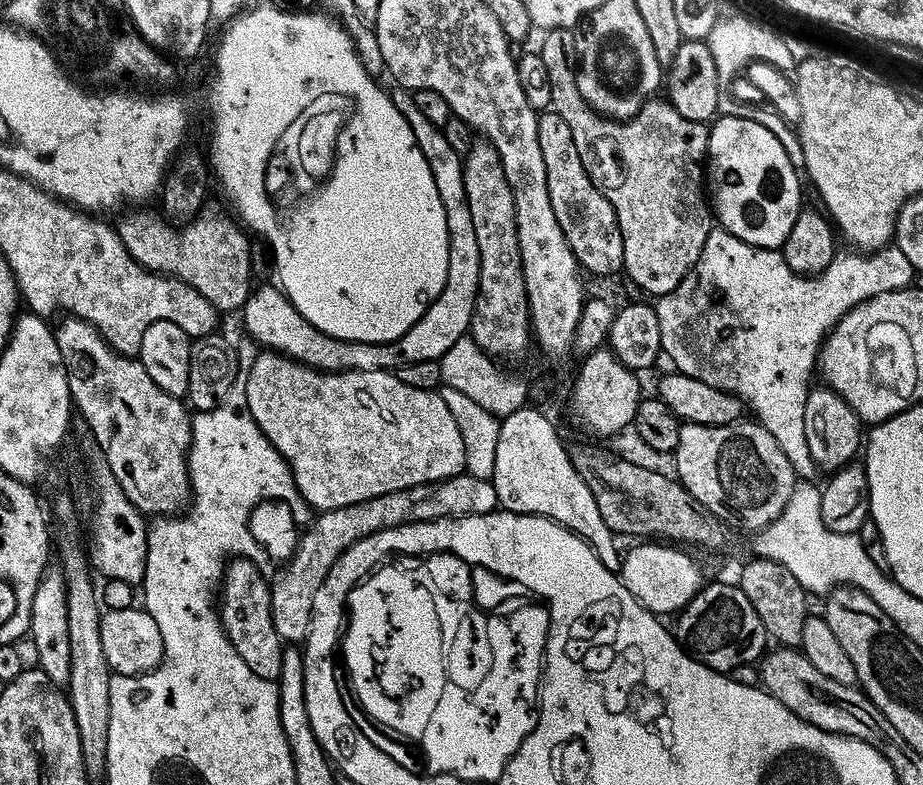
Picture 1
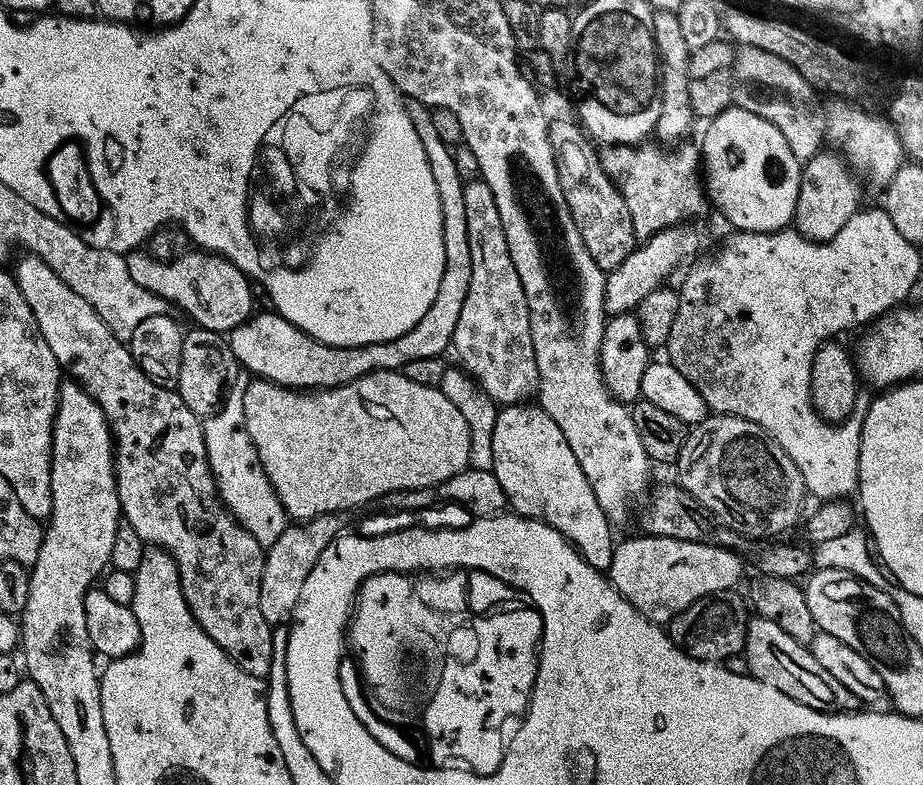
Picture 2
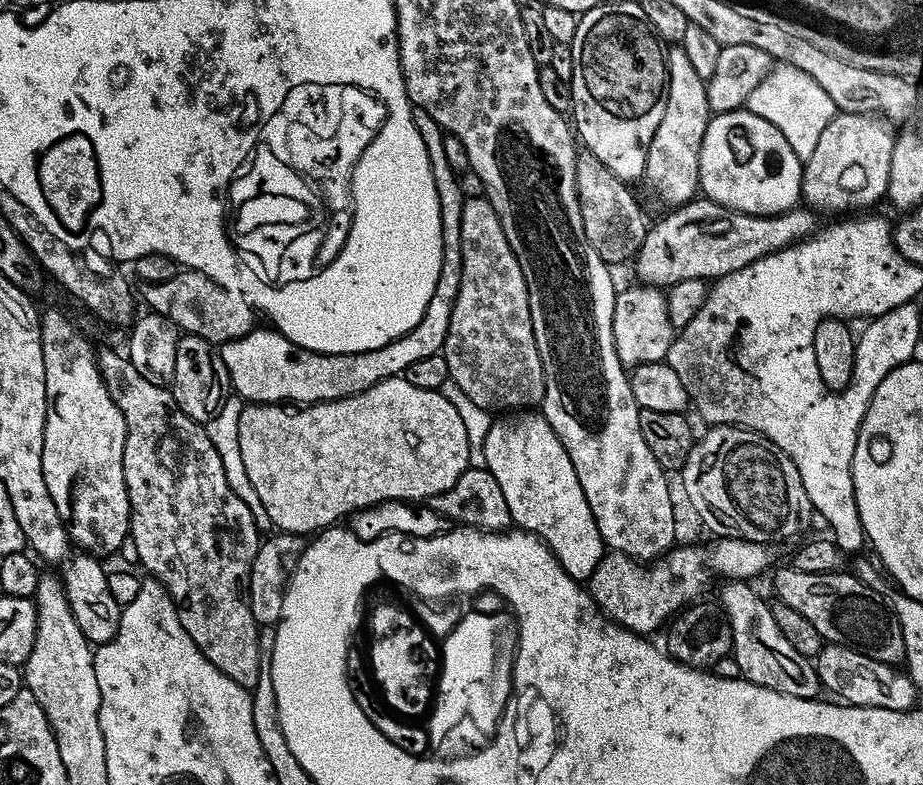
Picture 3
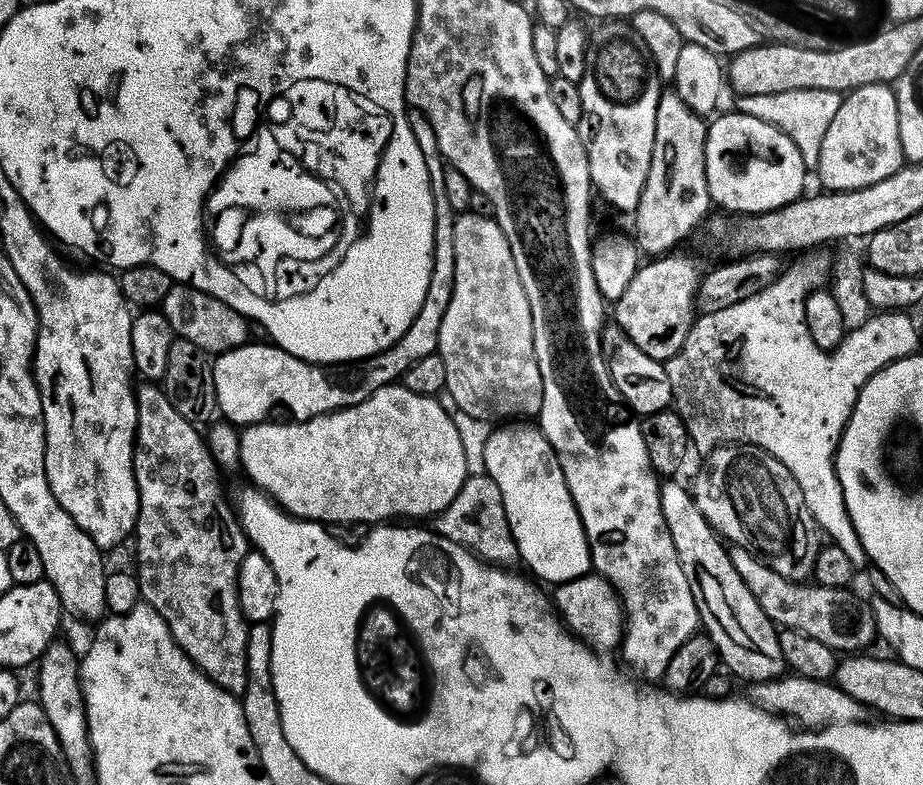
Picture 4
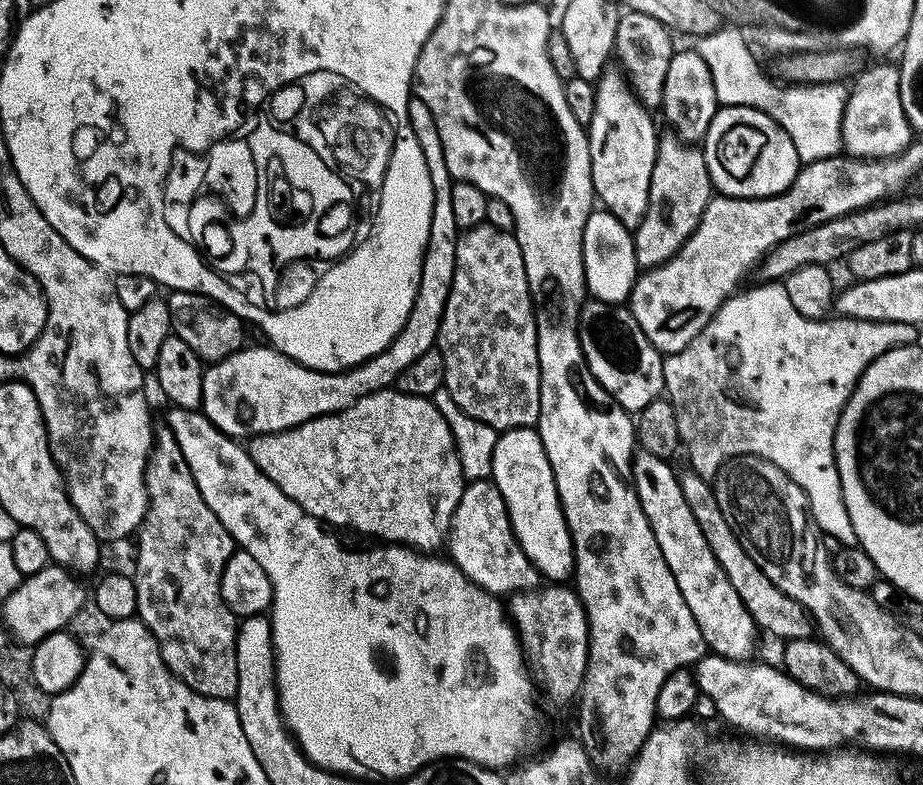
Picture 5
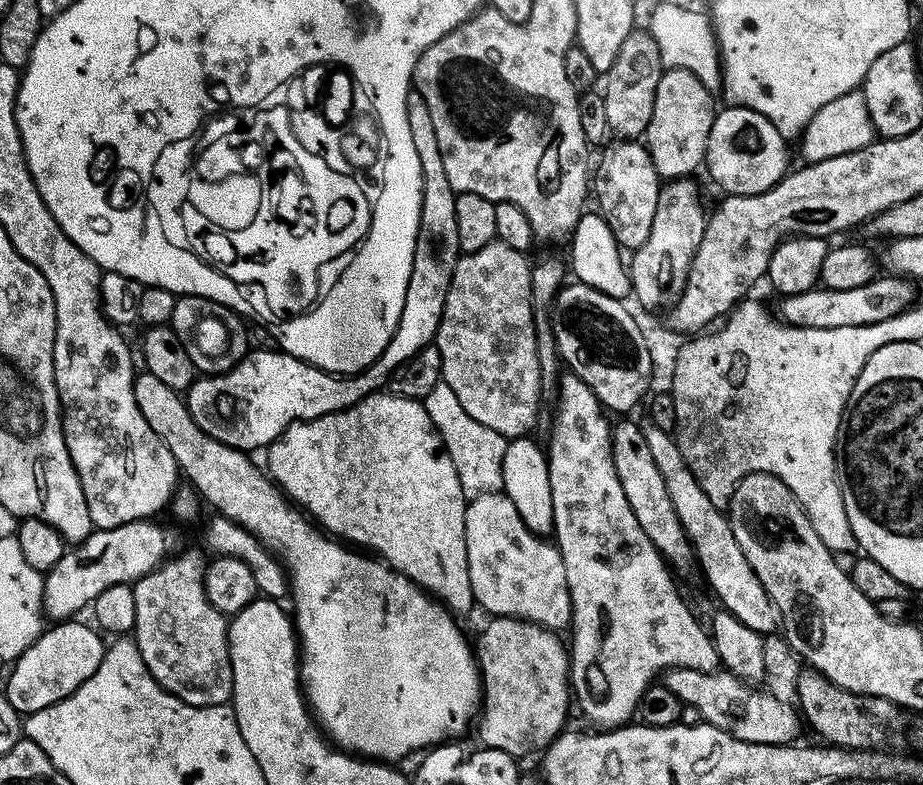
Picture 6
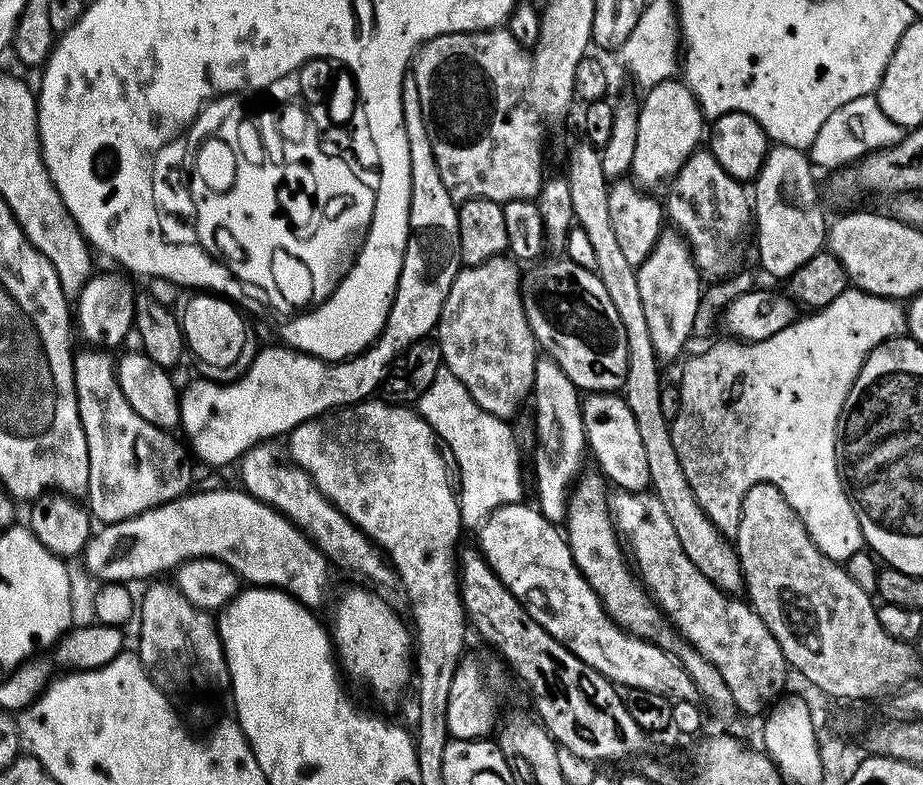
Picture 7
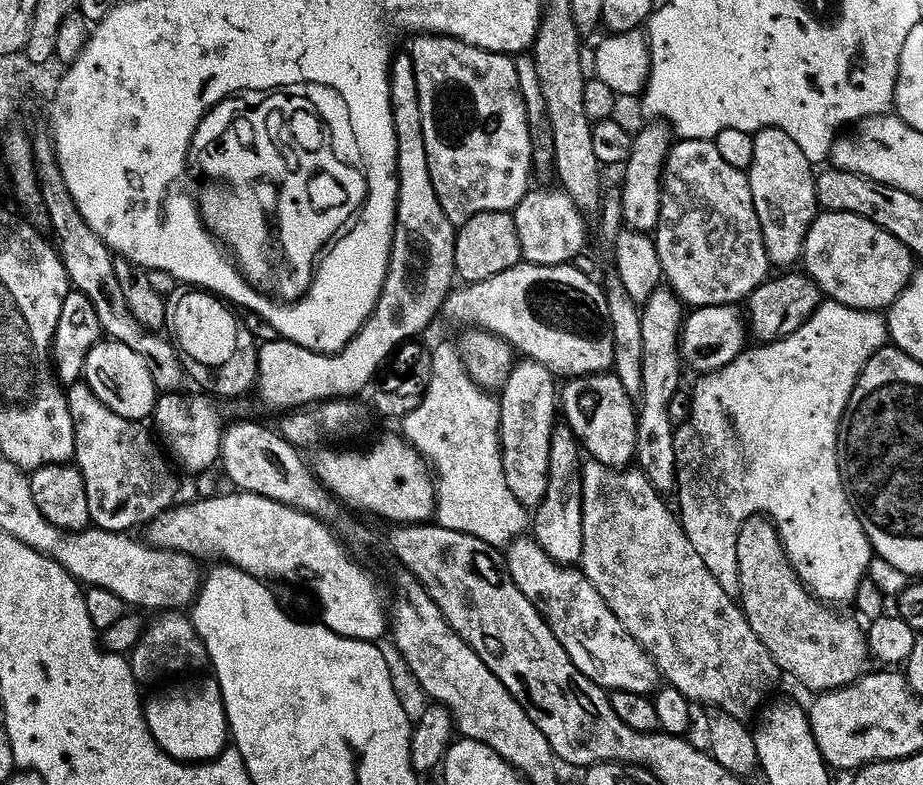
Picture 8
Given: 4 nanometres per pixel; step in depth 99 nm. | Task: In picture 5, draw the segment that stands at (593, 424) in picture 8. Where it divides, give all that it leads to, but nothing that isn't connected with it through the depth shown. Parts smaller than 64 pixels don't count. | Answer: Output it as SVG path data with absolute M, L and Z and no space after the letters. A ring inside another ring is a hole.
M643 450L637 451L632 458L632 484L636 488L638 494L638 502L642 506L642 510L646 514L646 518L650 522L650 530L654 530L654 538L658 538L658 546L662 550L662 558L666 558L666 566L670 566L670 574L674 574L674 582L678 582L678 590L682 590L682 598L686 598L686 606L690 606L690 614L694 614L694 622L698 622L698 630L702 630L702 638L705 645L715 655L724 656L727 660L743 660L747 661L748 656L757 651L758 629L754 618L750 618L750 610L746 610L746 606L742 602L742 598L738 598L738 590L734 590L734 586L730 586L730 578L726 578L726 570L722 570L722 566L718 566L718 558L714 558L714 550L710 550L710 542L706 542L706 534L702 534L702 529L698 527L698 522L694 519L690 506L686 506L686 494L682 494L682 486L677 469L672 469L673 465L662 458L654 458L654 454L646 454Z

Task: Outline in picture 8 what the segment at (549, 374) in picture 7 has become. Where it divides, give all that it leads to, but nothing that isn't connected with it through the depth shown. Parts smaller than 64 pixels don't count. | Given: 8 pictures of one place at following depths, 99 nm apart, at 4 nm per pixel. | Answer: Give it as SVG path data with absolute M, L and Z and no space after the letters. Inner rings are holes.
M565 423L552 429L549 450L549 478L543 500L532 516L532 536L559 564L577 565L582 554L581 470L579 440Z

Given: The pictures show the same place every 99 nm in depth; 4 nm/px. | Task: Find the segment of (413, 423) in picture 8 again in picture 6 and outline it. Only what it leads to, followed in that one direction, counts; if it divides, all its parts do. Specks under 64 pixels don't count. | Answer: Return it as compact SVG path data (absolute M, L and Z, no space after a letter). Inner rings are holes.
M443 382L434 386L434 390L426 394L422 403L426 414L430 414L430 422L434 422L444 451L454 462L454 470L458 470L458 478L465 497L471 498L483 492L501 491L504 487L502 462L504 451L508 449L508 440L490 430L490 426L474 422L474 418L470 418L470 414L466 414L466 410L462 408L462 402L458 402L454 390L450 390L450 386L446 386Z

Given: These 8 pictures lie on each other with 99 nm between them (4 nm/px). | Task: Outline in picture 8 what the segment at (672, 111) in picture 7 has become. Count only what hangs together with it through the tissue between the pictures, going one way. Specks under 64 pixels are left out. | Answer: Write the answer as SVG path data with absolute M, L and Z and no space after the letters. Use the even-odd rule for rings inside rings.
M659 123L652 124L633 135L631 152L624 163L624 178L620 182L623 225L631 232L651 233L658 227L661 214L662 171L668 151L672 146L670 132Z

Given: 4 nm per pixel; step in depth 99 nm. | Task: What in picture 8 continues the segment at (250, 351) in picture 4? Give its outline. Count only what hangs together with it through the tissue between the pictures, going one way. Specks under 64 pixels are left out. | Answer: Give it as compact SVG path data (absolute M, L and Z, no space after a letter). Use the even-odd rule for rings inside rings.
M397 55L390 65L390 83L392 85L392 117L394 118L394 134L396 135L396 229L392 232L392 252L388 256L388 273L384 279L384 285L380 291L378 302L374 306L374 310L366 318L366 322L359 328L350 338L350 342L346 342L344 348L339 348L336 352L312 352L308 348L298 346L292 340L283 338L271 338L263 345L259 345L256 353L256 382L255 391L260 391L260 396L272 408L284 408L280 410L299 410L309 404L317 403L321 400L330 400L333 398L352 398L360 392L364 387L367 389L373 383L374 377L380 371L382 365L391 357L392 353L400 347L401 344L411 341L435 316L441 315L444 307L444 300L448 293L454 287L454 277L456 276L456 267L454 266L454 242L456 241L457 225L450 222L450 218L446 218L446 214L442 210L442 206L438 202L438 194L434 194L434 182L430 182L430 170L426 162L426 142L422 142L422 114L418 114L418 82L414 82L414 66L412 65L411 55ZM183 391L159 393L156 397L156 406L152 409L151 419L156 420L157 429L155 428L155 431L158 436L158 431L160 431L159 439L162 441L163 447L171 453L174 460L174 455L176 455L175 463L177 465L180 463L188 472L204 472L211 464L215 465L220 459L222 435L220 412L211 404L213 401L207 395L184 395Z

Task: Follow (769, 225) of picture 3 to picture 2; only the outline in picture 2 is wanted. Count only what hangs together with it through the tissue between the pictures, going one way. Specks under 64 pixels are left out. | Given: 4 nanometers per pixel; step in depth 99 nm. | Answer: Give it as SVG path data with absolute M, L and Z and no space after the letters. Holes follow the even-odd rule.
M677 226L662 230L633 248L630 255L622 262L622 266L605 275L604 310L609 317L623 316L639 308L642 298L646 298L646 294L650 294L655 288L661 287L667 281L664 279L679 264L687 265L693 258L701 255L699 254L700 232L692 227L696 226Z

